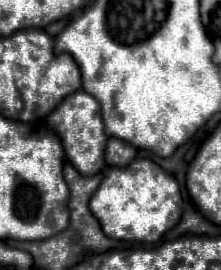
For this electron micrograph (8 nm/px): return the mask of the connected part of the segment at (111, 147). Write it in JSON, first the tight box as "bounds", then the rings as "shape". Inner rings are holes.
{"bounds":[105,138,137,166],"shape":[[[109,138],[107,148],[105,148],[105,162],[109,166],[129,166],[131,160],[137,156],[137,148],[133,148],[129,142],[123,142],[119,138]]]}

